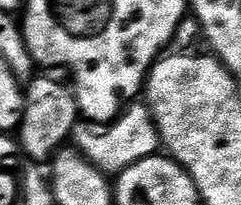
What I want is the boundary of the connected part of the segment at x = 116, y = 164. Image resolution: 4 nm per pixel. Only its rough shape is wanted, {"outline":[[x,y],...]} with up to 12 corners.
{"outline":[[144,102],[100,130],[73,127],[71,144],[98,170],[126,172],[163,148]]}

